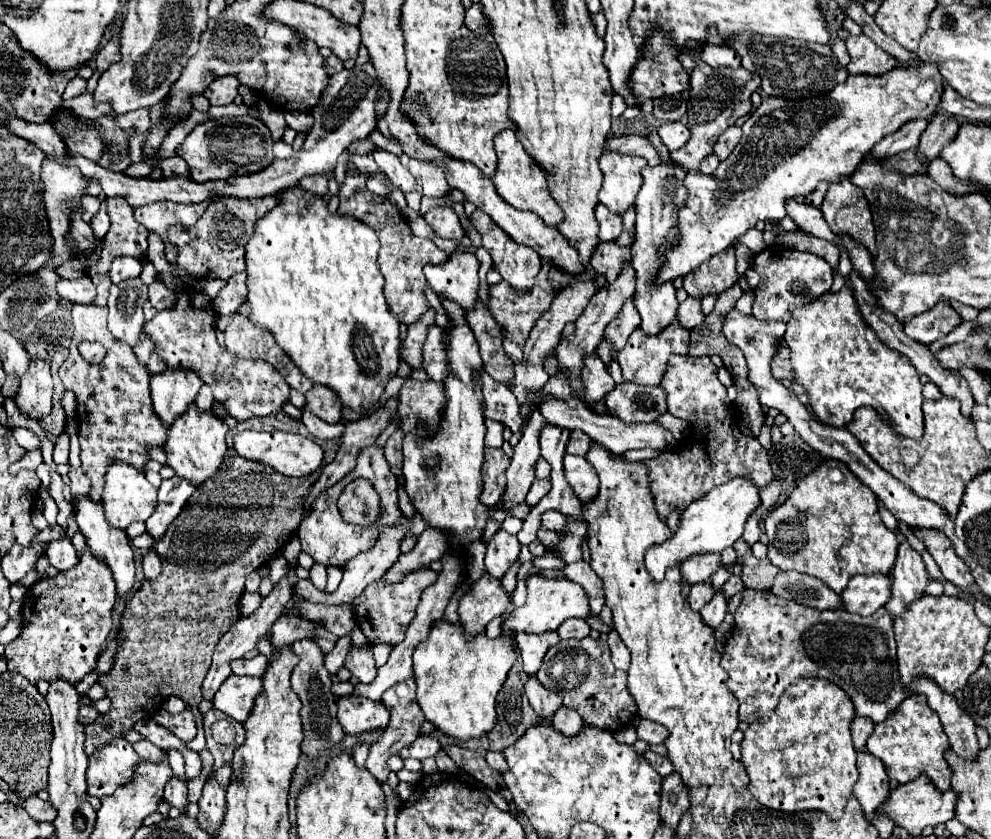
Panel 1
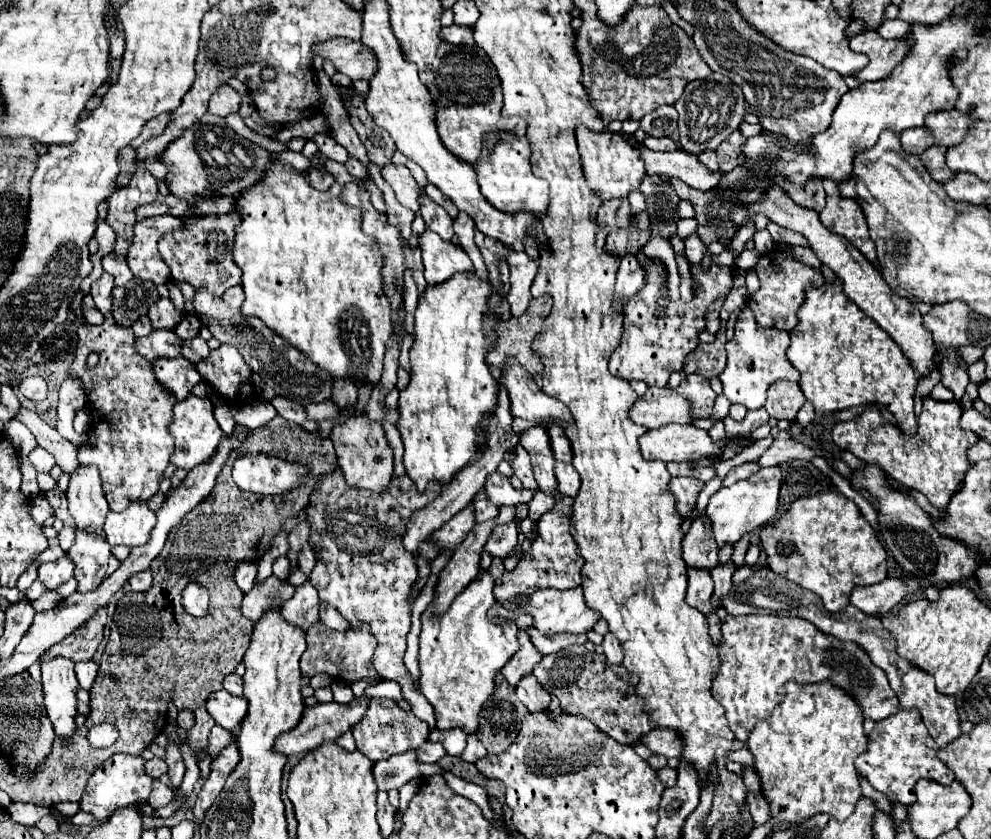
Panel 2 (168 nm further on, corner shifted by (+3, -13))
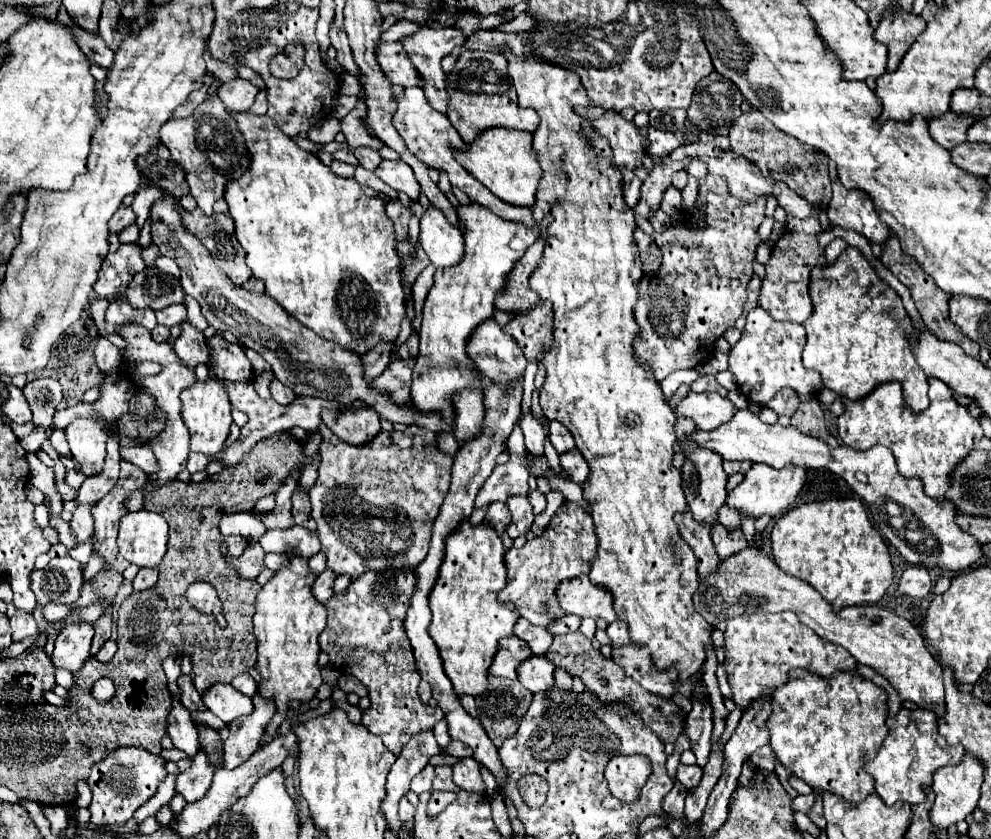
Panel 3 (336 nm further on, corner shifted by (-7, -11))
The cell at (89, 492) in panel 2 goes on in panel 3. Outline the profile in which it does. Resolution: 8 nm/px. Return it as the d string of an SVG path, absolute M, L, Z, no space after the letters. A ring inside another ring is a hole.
M74 418L64 434L70 444L72 456L78 460L86 476L94 476L104 468L108 422L100 418Z

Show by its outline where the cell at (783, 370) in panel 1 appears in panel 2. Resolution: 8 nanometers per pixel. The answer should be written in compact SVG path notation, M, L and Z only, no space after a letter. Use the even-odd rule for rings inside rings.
M776 380L768 388L768 400L766 400L764 408L776 420L782 420L782 418L794 420L804 402L806 402L806 398L804 398L802 390L798 390L796 382Z

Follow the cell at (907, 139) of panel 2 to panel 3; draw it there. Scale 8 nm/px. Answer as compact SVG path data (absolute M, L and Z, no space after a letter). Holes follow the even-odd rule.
M946 112L944 116L936 116L930 122L932 138L942 144L946 150L952 150L960 142L968 142L966 130L974 124L972 116L962 116L956 112Z

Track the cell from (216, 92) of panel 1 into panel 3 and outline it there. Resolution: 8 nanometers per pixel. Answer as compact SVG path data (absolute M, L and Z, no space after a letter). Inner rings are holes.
M236 78L232 82L222 84L218 96L230 112L246 112L254 104L254 98L258 92L260 92L260 88L254 86L252 82Z

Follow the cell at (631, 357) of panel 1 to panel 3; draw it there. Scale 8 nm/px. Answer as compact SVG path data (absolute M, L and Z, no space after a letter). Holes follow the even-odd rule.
M708 174L700 180L698 200L690 212L684 212L678 224L672 224L668 230L654 232L654 240L662 252L662 266L658 272L644 276L636 284L640 296L634 316L640 326L640 334L636 336L634 348L638 360L652 366L656 382L664 380L674 370L696 368L714 348L714 342L740 318L746 302L746 286L752 278L754 254L762 242L758 228L766 216L764 206L764 196L756 202L744 202L728 192L728 184L722 178ZM698 220L704 220L704 224L698 226Z

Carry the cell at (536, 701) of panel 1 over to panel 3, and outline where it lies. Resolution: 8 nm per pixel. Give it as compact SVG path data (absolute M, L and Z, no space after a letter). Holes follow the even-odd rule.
M530 656L522 660L518 666L518 680L532 692L544 694L554 684L554 668L556 664L548 656Z

